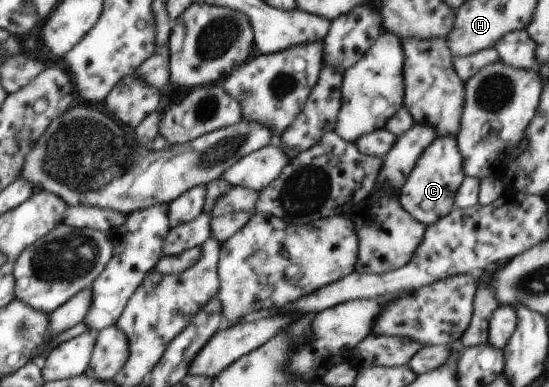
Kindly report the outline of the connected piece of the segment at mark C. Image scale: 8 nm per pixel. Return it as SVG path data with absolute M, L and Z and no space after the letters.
M457 137L436 138L422 151L397 199L411 217L428 228L455 208L456 191L466 177Z

